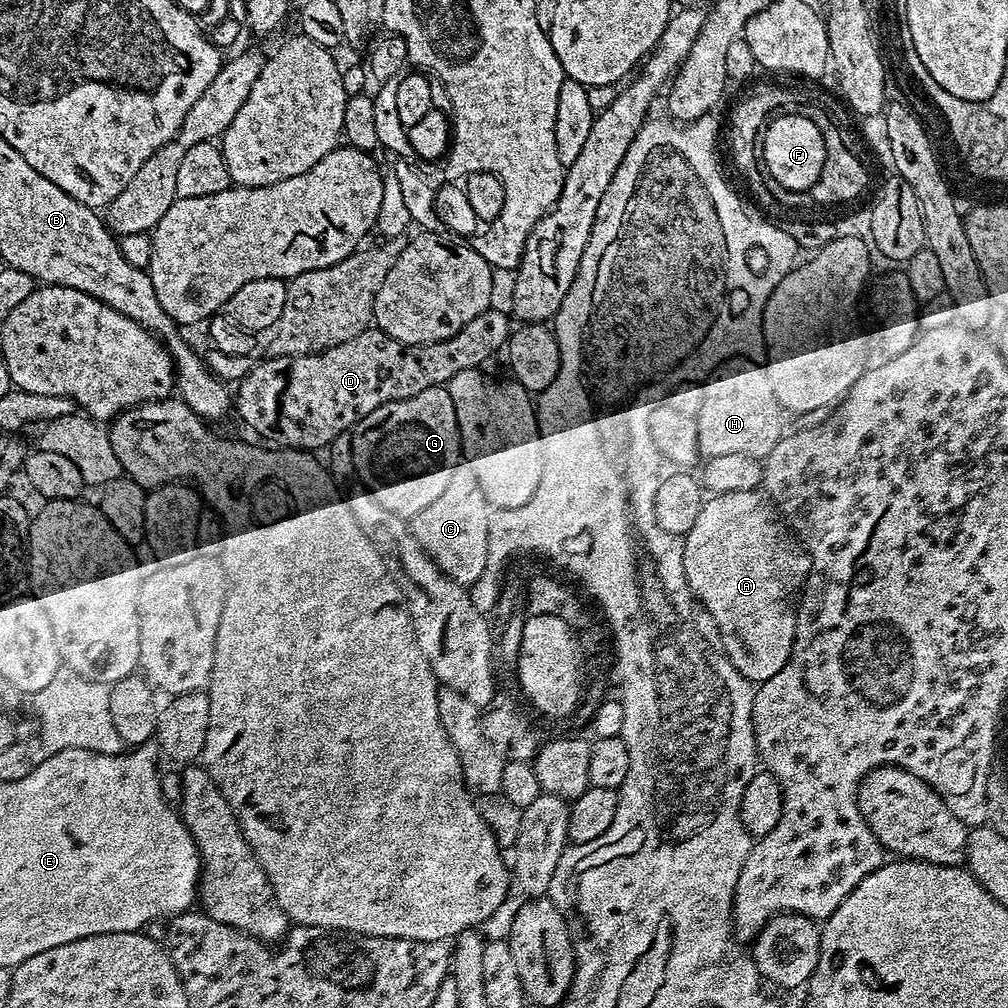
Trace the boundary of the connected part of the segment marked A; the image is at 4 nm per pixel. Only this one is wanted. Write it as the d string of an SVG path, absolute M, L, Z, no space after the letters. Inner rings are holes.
M760 490L709 495L694 526L690 526L687 536L683 537L683 542L688 586L692 589L693 597L710 614L714 614L718 629L722 632L725 647L723 655L729 665L735 668L737 676L743 676L748 682L763 682L774 678L774 674L778 674L778 670L782 670L790 658L796 637L796 595L812 573L812 559L803 543L790 531L776 505Z

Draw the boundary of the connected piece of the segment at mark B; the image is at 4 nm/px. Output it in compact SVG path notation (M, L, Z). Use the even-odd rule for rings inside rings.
M8 148L8 260L7 267L22 270L22 274L30 274L41 285L57 284L63 288L82 290L82 294L90 294L98 298L106 306L118 310L118 314L126 314L134 322L138 322L153 336L159 338L164 347L172 355L176 370L175 387L179 399L190 406L190 410L198 413L201 420L213 422L220 420L230 412L230 388L227 388L210 369L204 365L204 360L180 337L181 329L175 320L171 320L162 310L162 302L158 302L158 294L154 294L154 282L145 269L130 266L126 258L122 258L120 241L108 228L101 213L95 208L87 208L82 202L70 198L66 190L54 186L50 178L42 178L18 150Z

